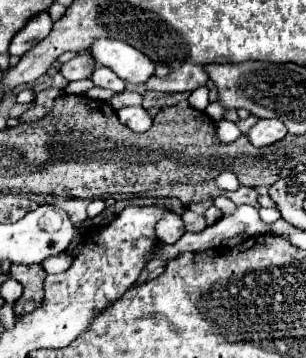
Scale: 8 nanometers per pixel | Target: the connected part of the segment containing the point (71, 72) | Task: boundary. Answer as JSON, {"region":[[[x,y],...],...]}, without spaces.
{"region":[[[82,52],[82,54],[78,54],[74,60],[62,64],[62,66],[60,66],[60,74],[62,74],[68,82],[72,82],[72,80],[90,78],[90,74],[92,74],[94,68],[96,68],[96,62],[94,62],[92,54]]]}

